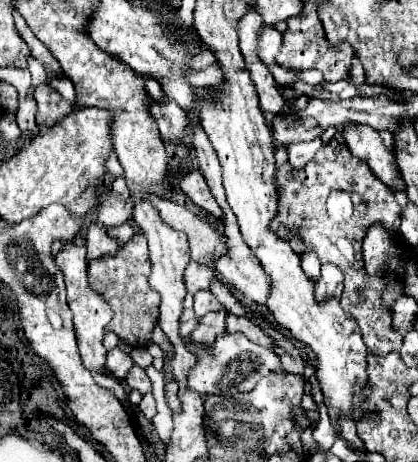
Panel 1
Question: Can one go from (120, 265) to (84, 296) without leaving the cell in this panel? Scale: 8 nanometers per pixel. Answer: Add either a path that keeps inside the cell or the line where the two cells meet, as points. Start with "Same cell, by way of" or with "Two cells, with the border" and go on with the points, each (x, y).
Two cells, with the border (88, 263), (89, 286), (97, 294), (100, 294), (105, 299), (105, 302), (109, 304), (111, 310), (113, 310), (113, 319), (107, 324), (106, 331)

